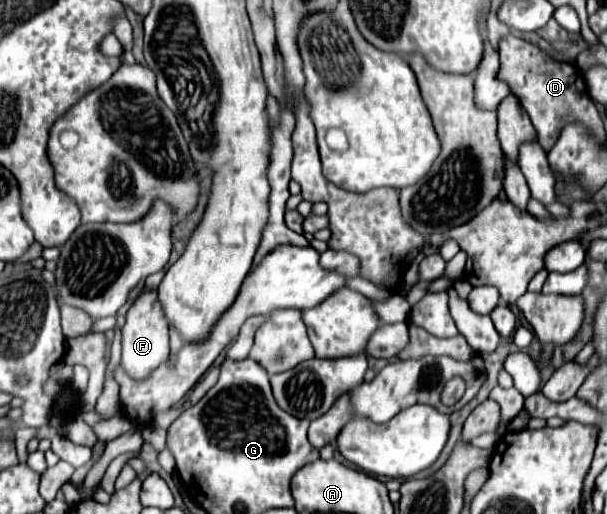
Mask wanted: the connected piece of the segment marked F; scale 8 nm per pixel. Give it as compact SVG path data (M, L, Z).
M142 291L138 299L126 313L126 323L122 327L122 367L134 379L146 379L162 361L168 359L170 345L168 345L168 321L158 301L158 293Z

